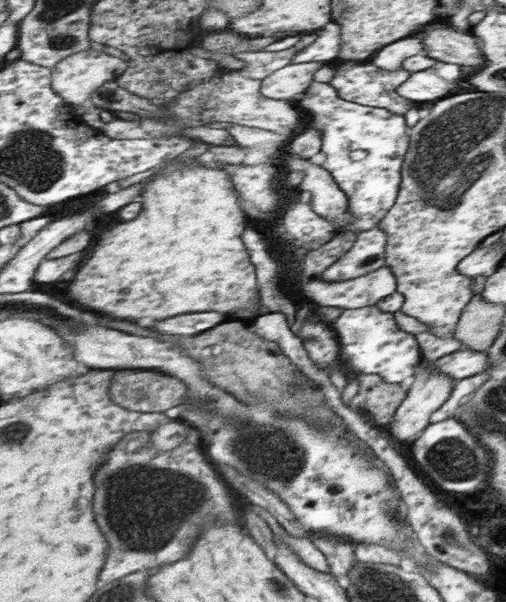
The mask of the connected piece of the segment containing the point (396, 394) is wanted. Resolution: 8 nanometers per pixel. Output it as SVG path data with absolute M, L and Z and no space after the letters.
M379 374L356 375L359 378L357 402L369 414L375 426L384 428L391 424L396 410L408 396L401 384L385 382Z

